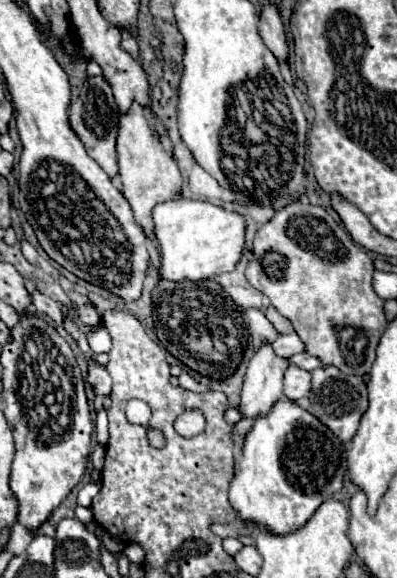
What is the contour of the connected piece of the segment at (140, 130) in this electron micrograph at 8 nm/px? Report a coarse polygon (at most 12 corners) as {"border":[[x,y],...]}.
{"border":[[133,104],[117,136],[135,222],[155,242],[151,210],[181,196],[177,162]]}

